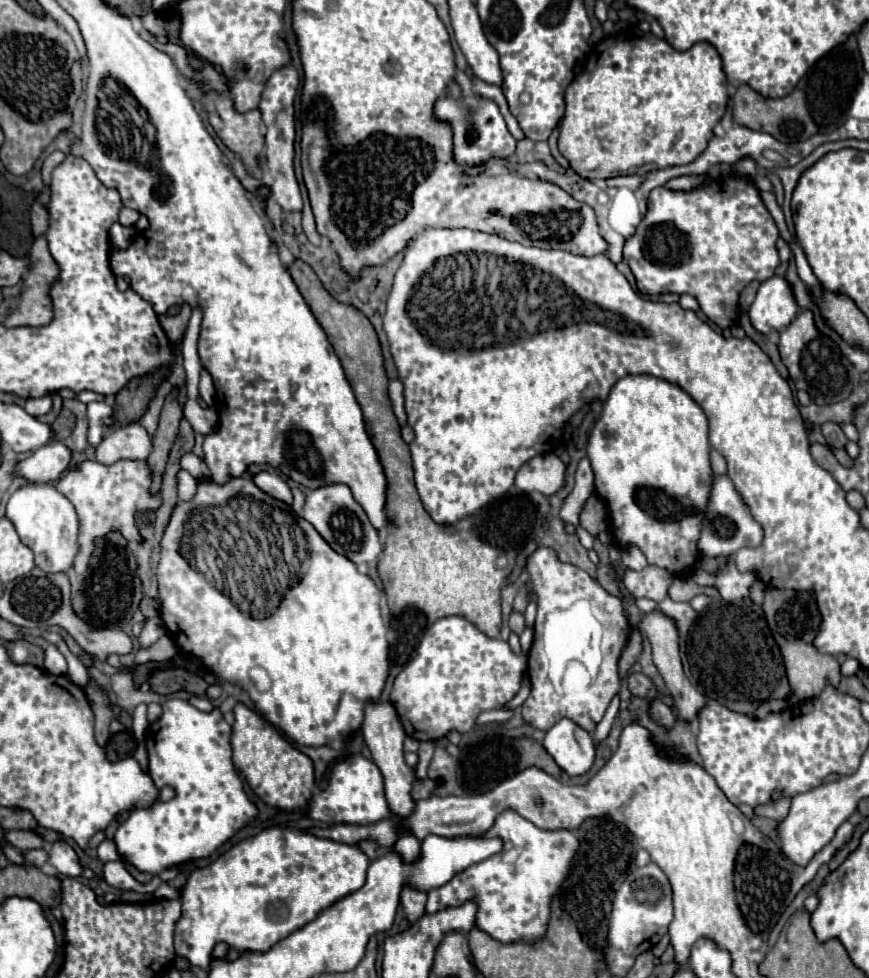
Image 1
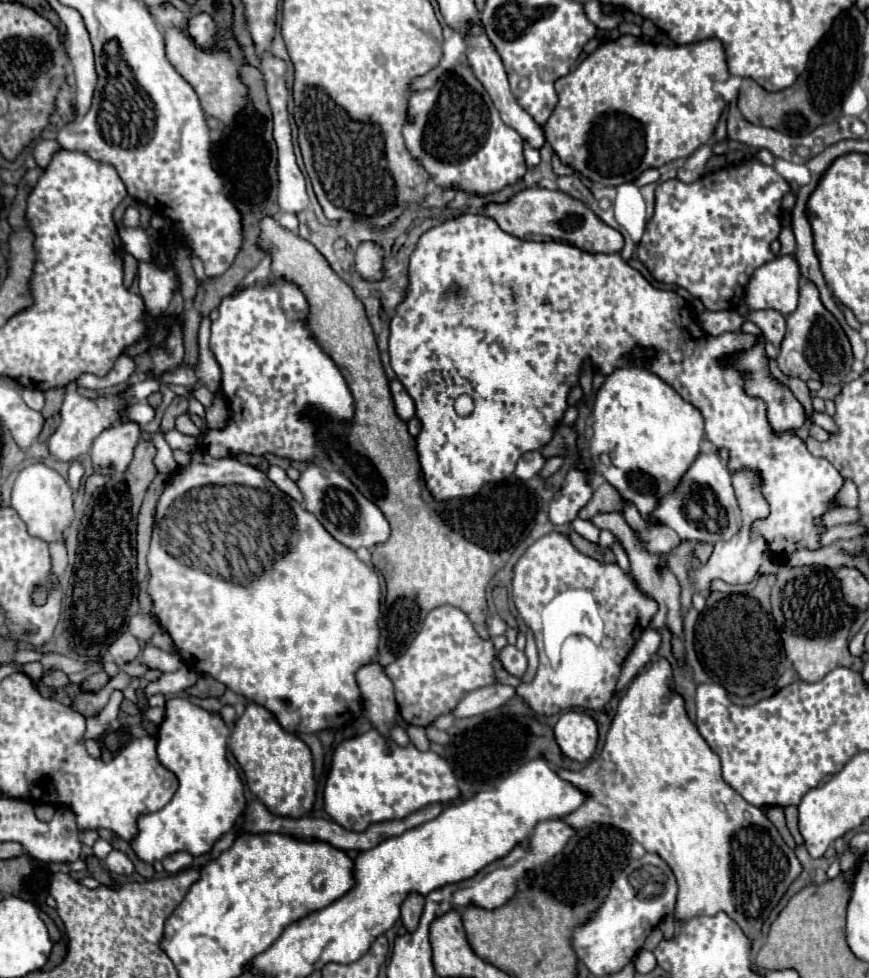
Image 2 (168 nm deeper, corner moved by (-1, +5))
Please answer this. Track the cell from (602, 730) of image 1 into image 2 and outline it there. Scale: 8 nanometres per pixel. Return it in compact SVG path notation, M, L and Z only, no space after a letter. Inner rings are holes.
M646 629L646 631L640 635L640 639L638 639L636 645L634 645L634 649L630 651L630 655L628 655L626 661L624 661L620 679L618 679L618 683L616 683L616 691L626 689L626 685L630 683L630 679L654 657L658 645L660 645L660 635L658 635L658 631Z

